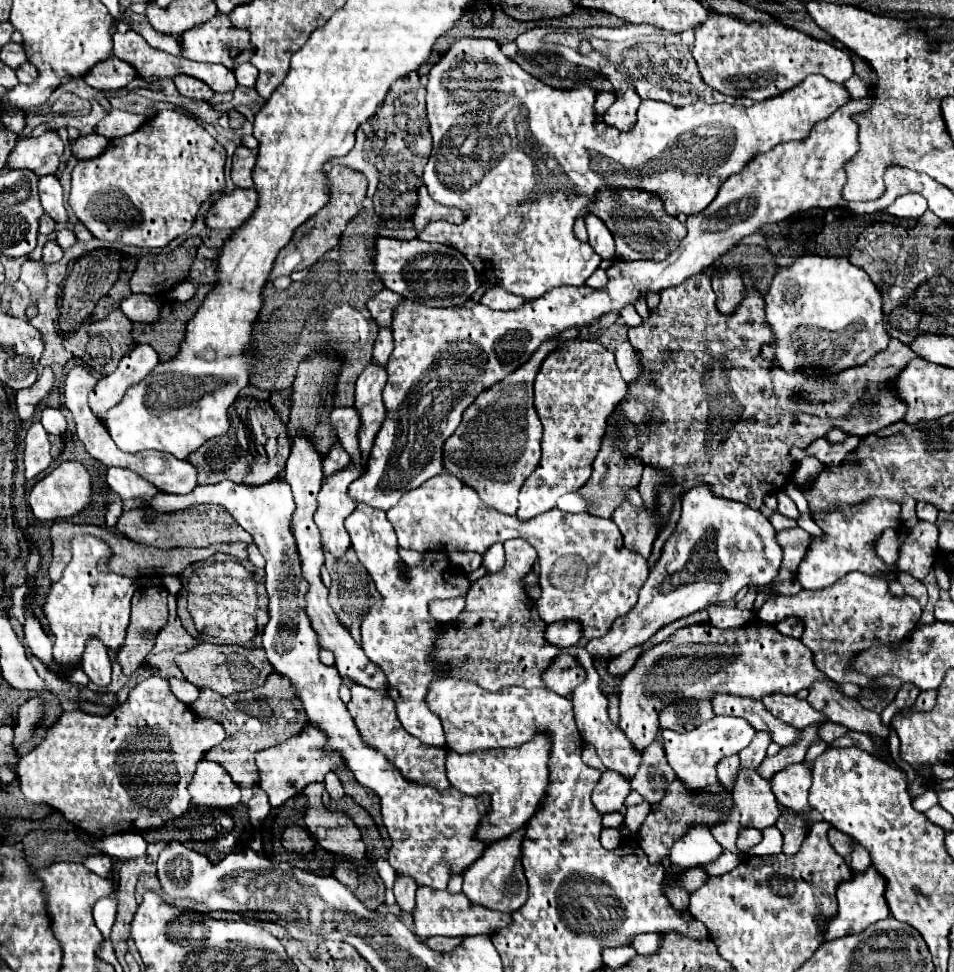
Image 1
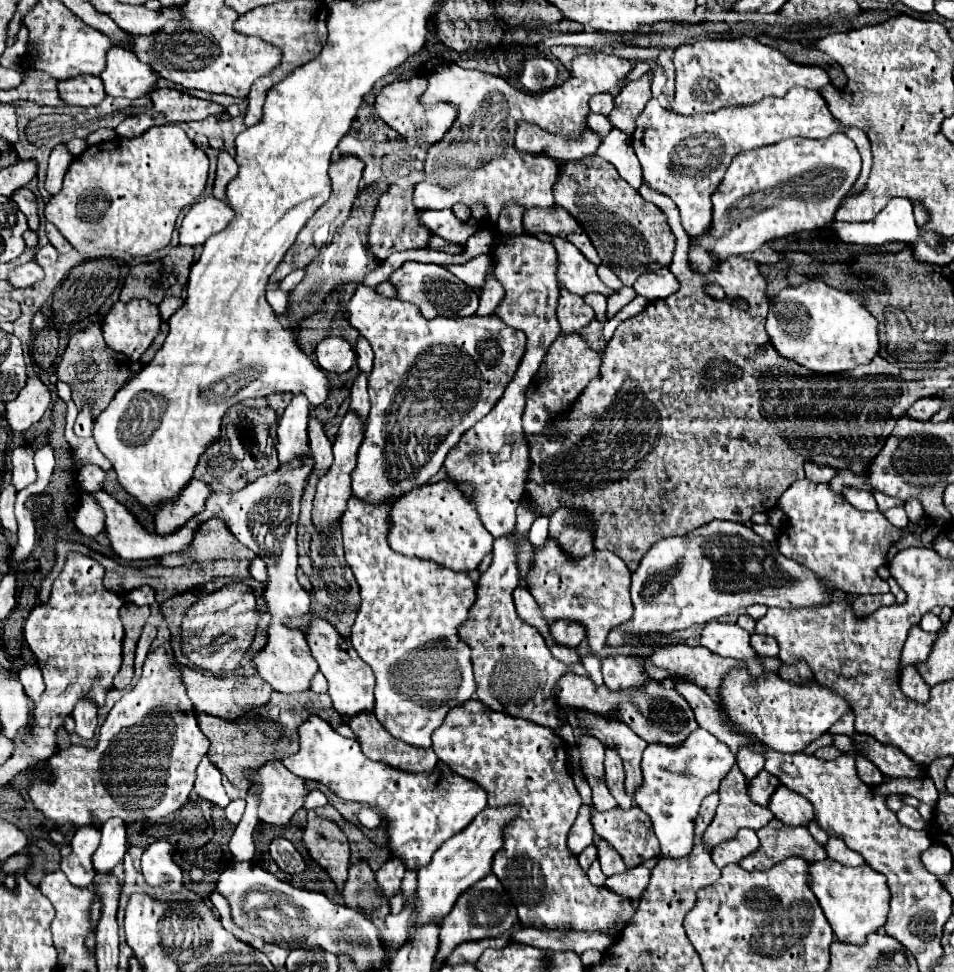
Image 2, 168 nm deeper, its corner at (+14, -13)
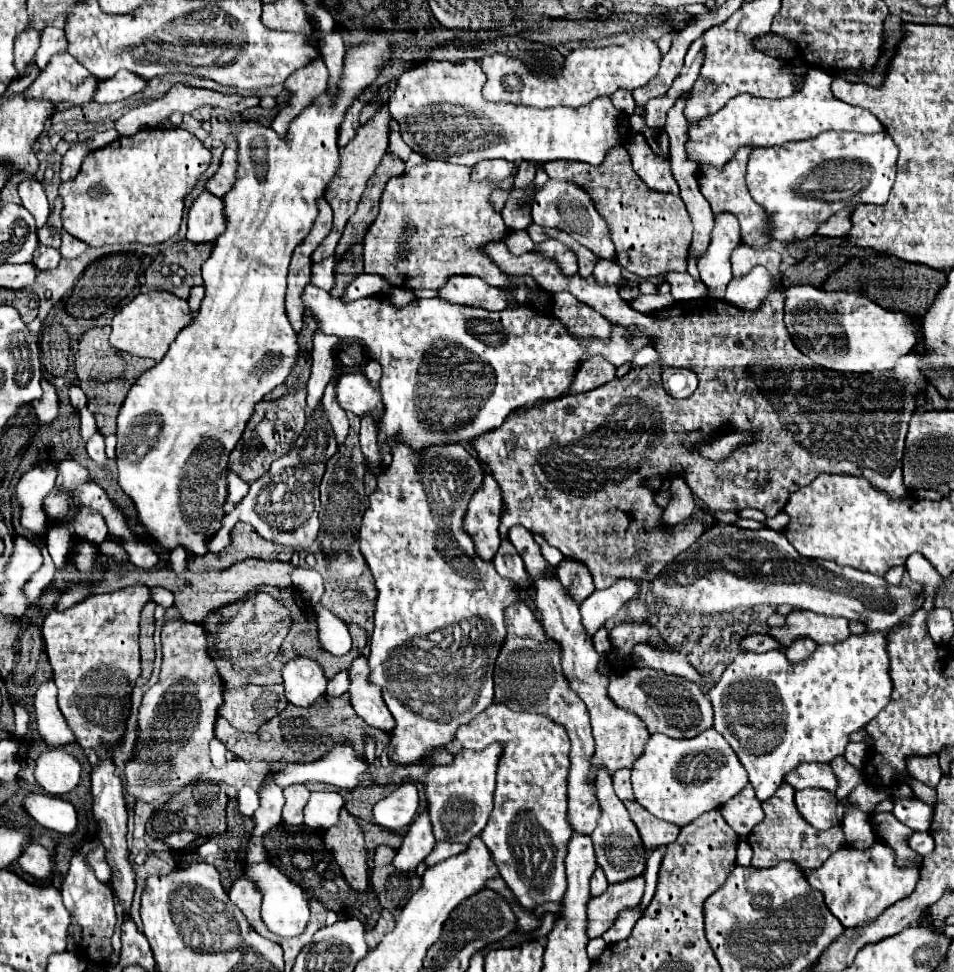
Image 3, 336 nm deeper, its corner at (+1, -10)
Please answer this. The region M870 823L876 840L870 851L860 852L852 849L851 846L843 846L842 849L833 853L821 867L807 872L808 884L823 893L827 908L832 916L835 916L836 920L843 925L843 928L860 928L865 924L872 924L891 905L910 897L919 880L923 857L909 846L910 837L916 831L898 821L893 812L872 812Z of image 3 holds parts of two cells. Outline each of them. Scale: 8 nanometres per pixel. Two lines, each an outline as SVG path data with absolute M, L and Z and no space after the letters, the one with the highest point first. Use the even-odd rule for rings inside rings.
M872 812L870 823L875 840L887 845L887 848L891 848L892 852L895 852L895 863L900 868L922 867L922 855L909 846L910 837L916 831L898 821L893 812Z
M876 841L868 852L843 846L821 867L808 871L807 882L823 893L827 908L843 928L860 928L878 920L891 905L910 897L917 886L919 876L920 868L900 868L895 863L895 852Z

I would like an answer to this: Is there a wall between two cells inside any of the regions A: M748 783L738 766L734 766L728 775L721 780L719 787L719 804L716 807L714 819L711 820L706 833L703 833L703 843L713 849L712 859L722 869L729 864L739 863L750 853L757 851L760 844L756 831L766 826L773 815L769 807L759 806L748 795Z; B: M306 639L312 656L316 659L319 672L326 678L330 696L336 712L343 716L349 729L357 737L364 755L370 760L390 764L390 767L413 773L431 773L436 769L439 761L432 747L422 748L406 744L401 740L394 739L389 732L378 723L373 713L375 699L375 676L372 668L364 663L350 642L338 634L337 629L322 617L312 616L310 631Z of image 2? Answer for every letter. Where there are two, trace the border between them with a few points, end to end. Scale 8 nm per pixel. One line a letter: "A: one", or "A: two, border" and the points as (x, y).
A: two, border (755, 831), (748, 827), (742, 827), (732, 838), (723, 840), (713, 849)
B: two, border (372, 712), (359, 712), (346, 720)

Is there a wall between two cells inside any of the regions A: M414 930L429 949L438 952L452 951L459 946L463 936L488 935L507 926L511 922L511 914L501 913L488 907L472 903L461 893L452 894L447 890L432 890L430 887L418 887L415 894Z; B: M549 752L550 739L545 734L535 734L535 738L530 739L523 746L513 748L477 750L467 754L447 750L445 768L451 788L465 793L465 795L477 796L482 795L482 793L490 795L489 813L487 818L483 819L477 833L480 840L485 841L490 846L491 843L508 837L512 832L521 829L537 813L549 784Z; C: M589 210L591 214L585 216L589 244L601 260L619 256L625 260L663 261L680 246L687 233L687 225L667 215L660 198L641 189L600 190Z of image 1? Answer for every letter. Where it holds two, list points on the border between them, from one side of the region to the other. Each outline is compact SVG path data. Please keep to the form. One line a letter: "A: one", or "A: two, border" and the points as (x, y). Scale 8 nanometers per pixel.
A: two, border (460, 938), (458, 936), (435, 935), (422, 941)
B: one
C: two, border (591, 214), (595, 214), (611, 233), (614, 241), (615, 255)

